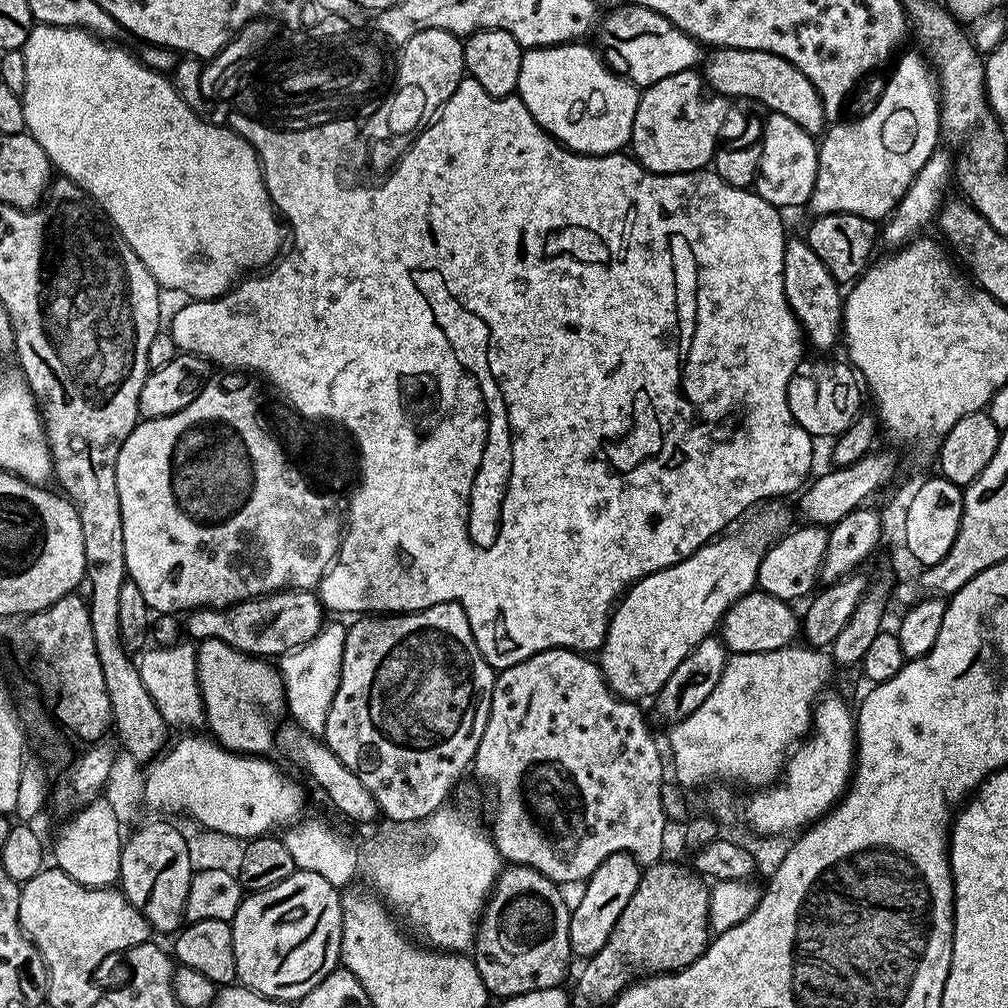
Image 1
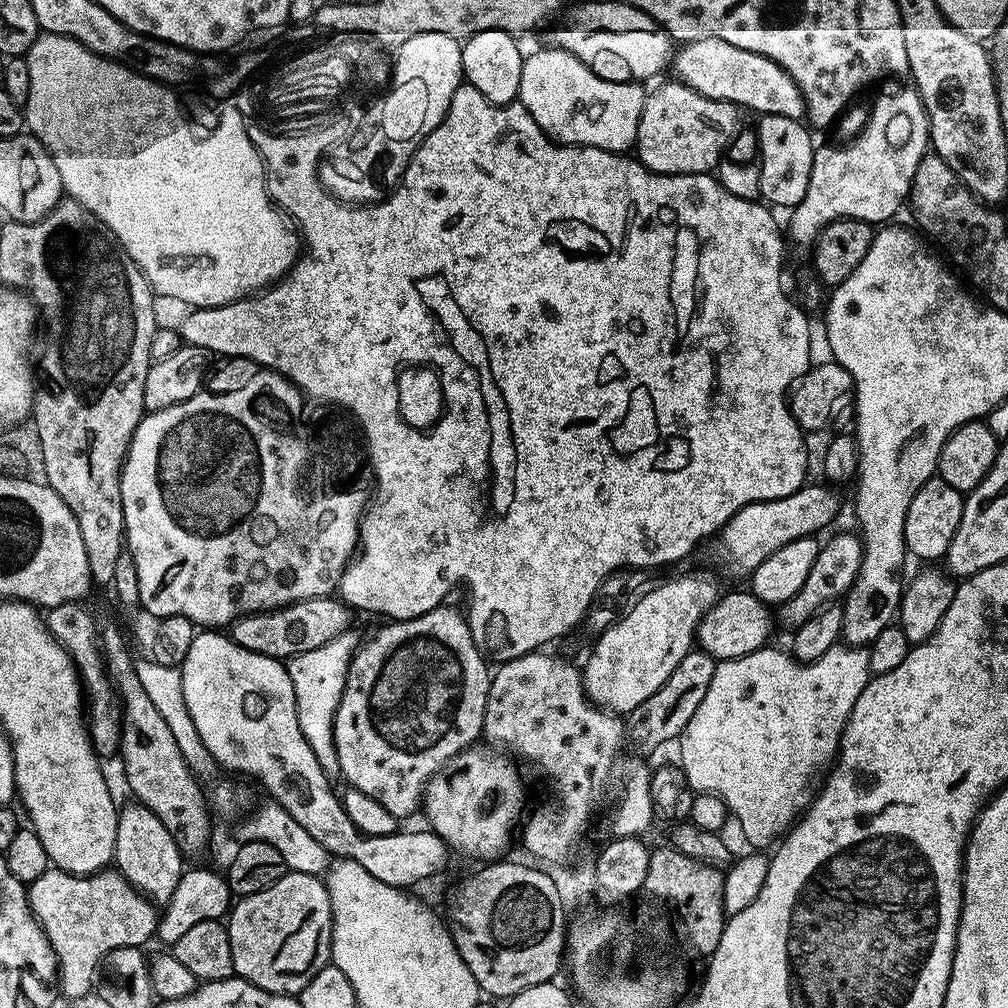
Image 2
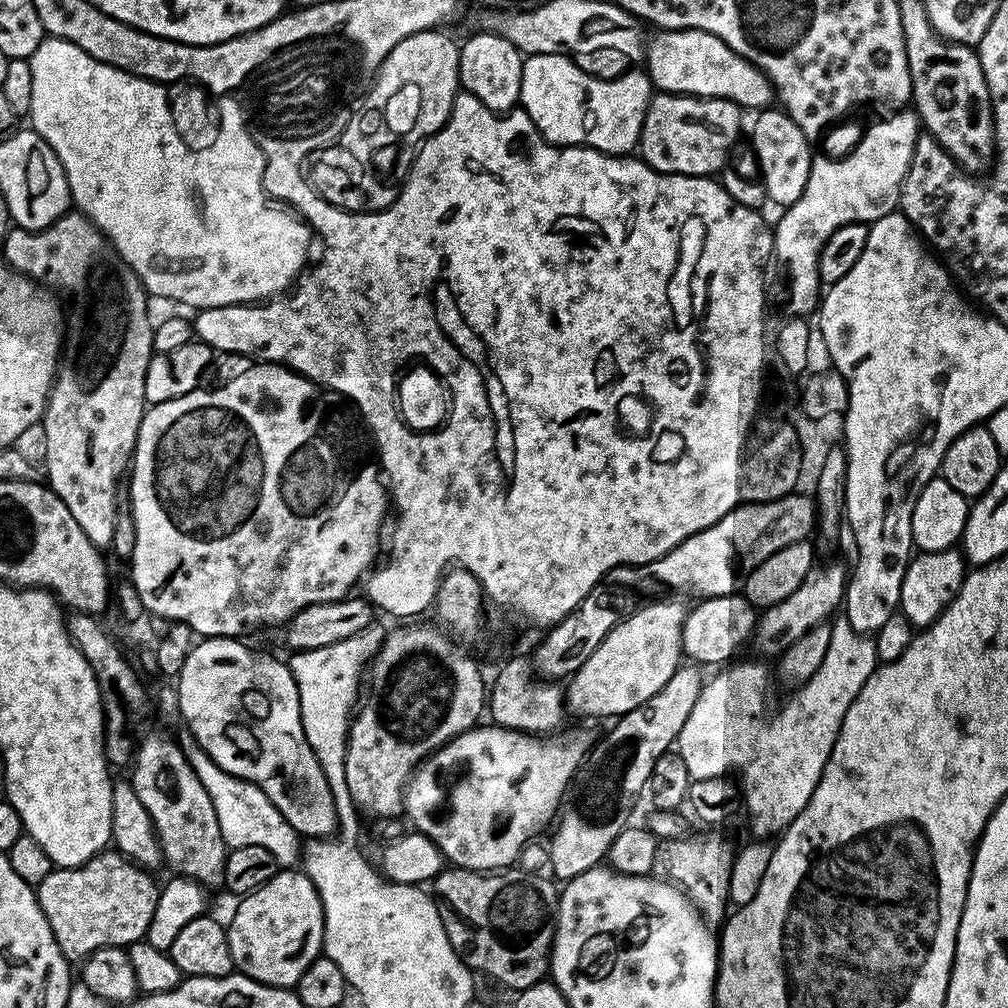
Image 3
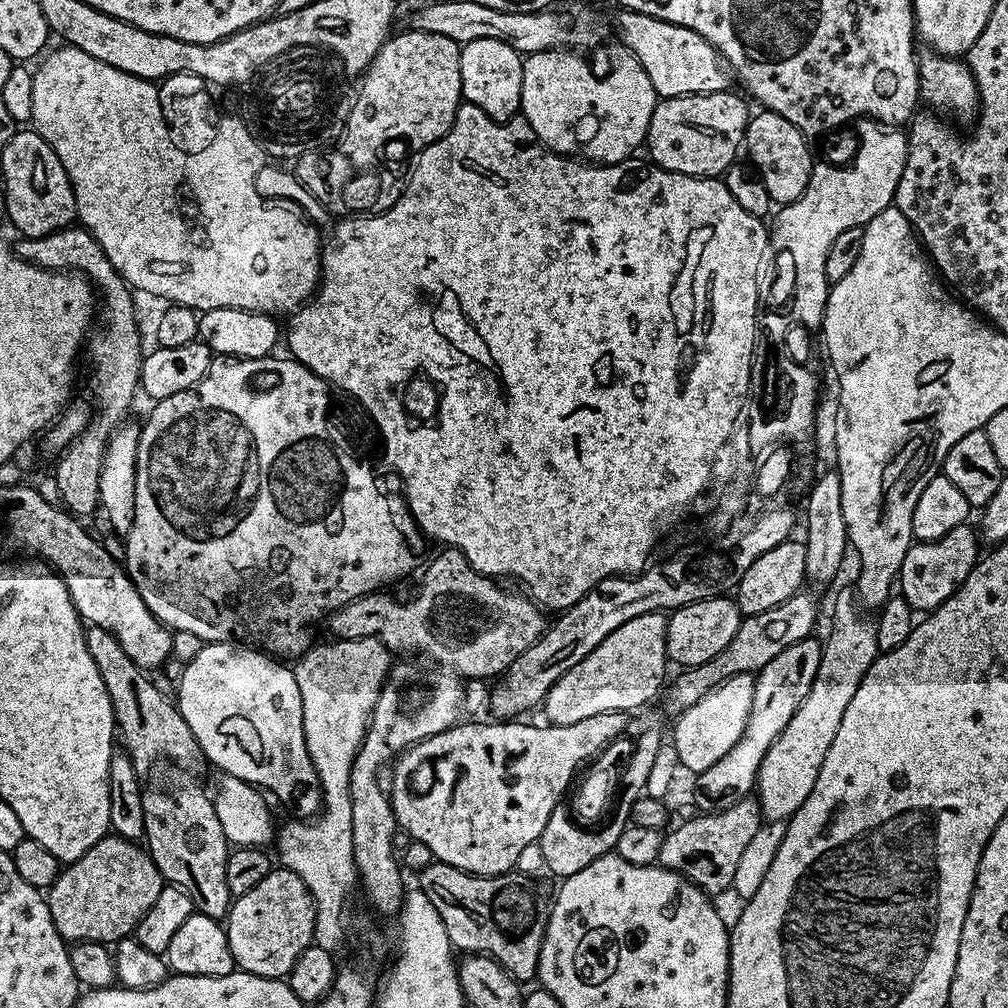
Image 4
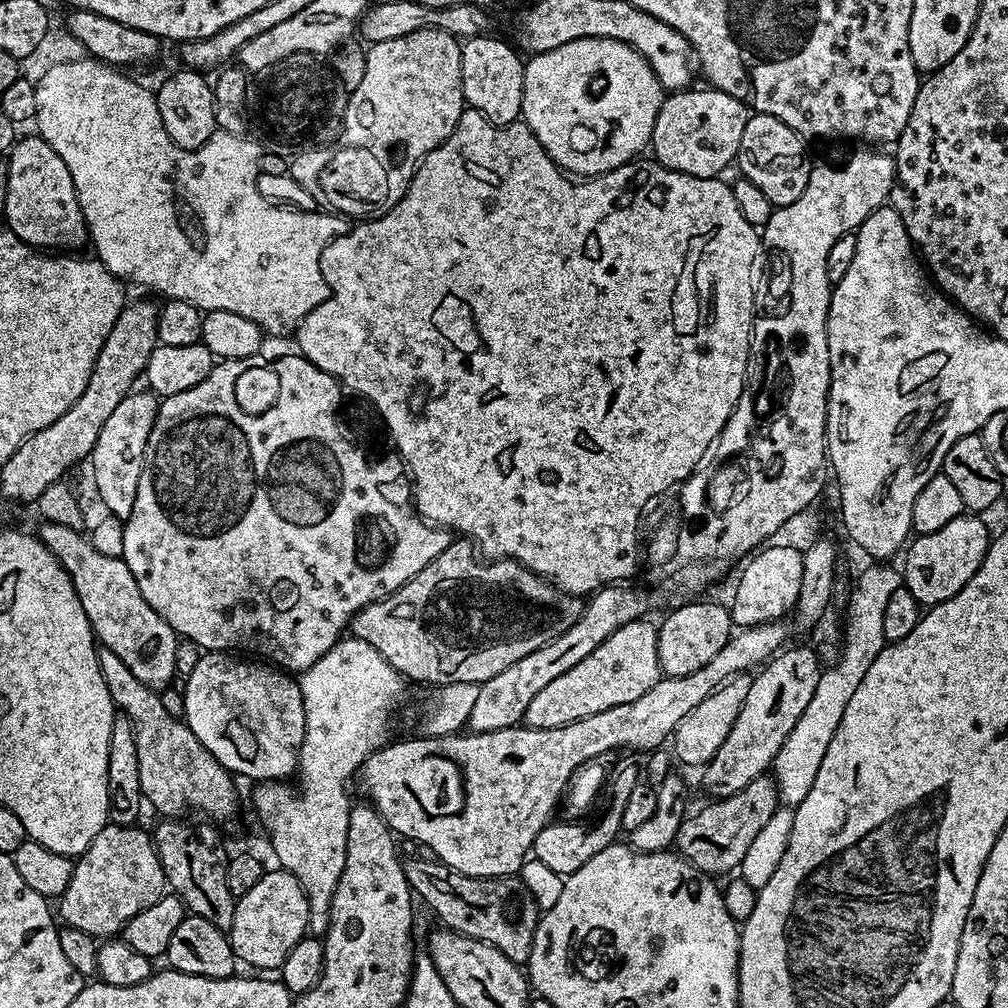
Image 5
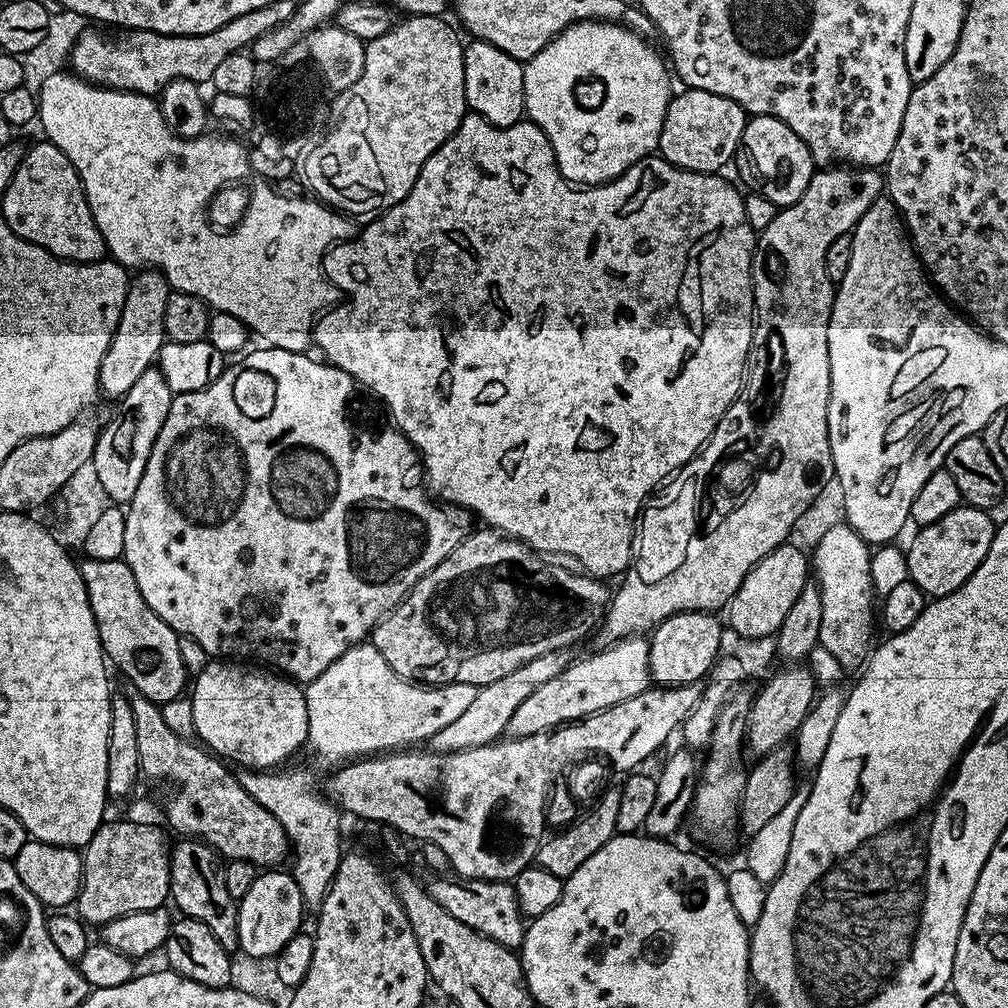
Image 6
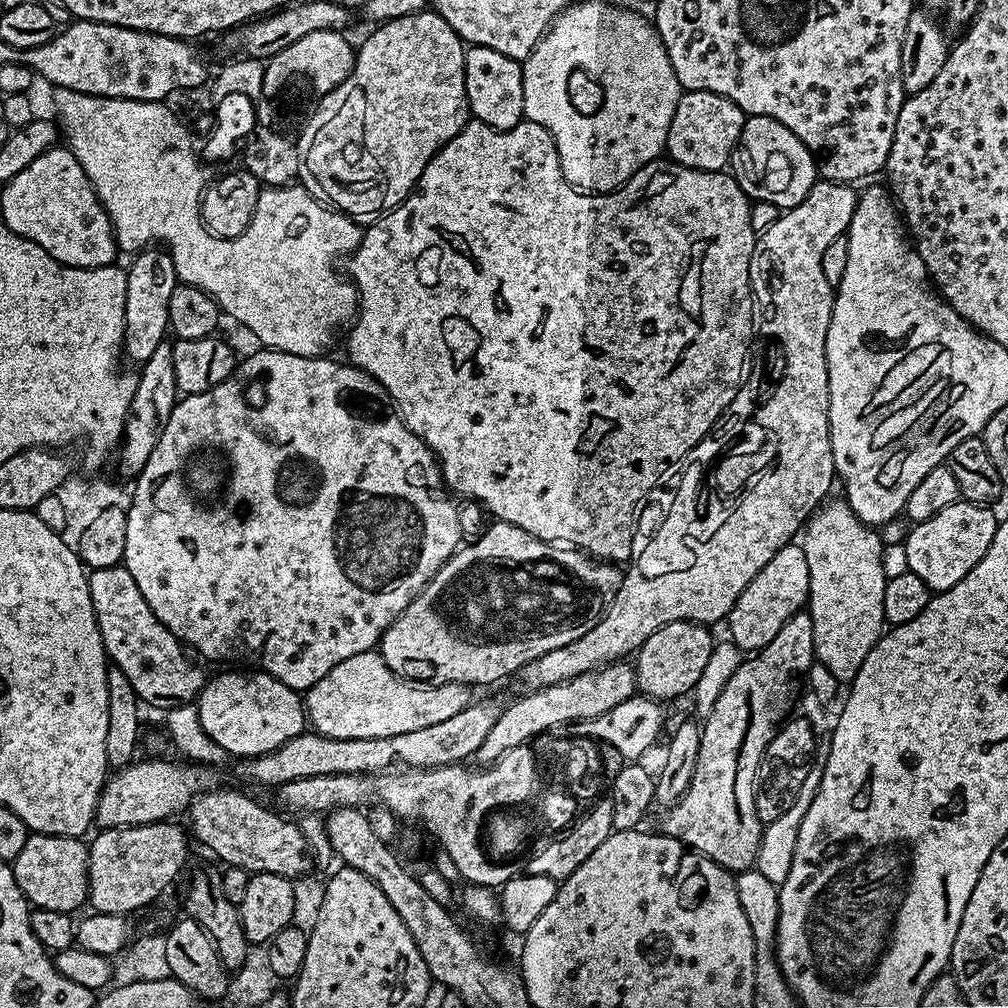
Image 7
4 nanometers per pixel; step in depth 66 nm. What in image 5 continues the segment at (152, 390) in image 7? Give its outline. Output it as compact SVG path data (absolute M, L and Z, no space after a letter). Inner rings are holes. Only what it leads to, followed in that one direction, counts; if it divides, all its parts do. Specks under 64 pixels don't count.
M134 390L124 396L117 409L106 418L89 461L94 466L94 480L111 515L122 521L133 512L137 497L138 481L144 465L145 450L149 442L159 408L159 397L148 390Z

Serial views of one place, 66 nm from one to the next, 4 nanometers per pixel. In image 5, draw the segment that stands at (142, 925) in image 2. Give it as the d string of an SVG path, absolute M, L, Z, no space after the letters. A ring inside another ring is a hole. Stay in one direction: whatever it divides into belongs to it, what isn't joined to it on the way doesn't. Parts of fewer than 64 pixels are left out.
M130 824L104 825L90 846L73 863L70 886L58 898L58 916L70 928L77 928L94 938L112 938L128 924L134 914L154 906L165 895L166 881L154 840Z

